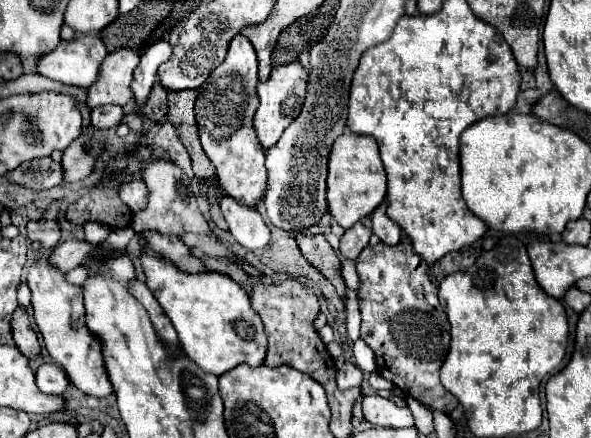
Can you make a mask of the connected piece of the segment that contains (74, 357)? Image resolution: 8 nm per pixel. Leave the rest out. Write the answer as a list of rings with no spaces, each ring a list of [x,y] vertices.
[[[37,259],[27,273],[31,289],[31,305],[35,309],[35,323],[43,335],[45,347],[51,359],[65,369],[71,383],[91,397],[109,397],[113,393],[109,375],[105,371],[101,355],[101,339],[93,335],[85,323],[85,305],[81,297],[81,287],[71,285],[63,271],[57,271],[49,259]]]

